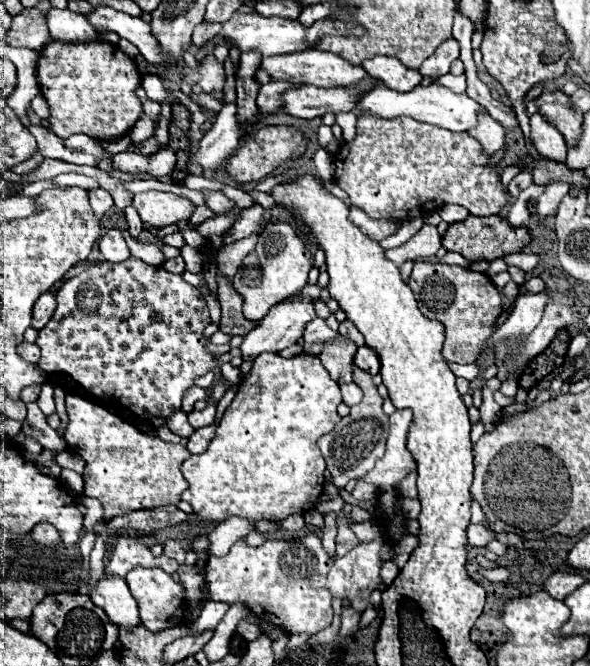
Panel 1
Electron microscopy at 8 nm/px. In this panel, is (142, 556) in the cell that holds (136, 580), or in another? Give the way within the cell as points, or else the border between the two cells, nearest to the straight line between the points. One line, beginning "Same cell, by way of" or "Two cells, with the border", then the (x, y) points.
Two cells, with the border (125, 577), (131, 570), (134, 570), (138, 566), (146, 566), (147, 568), (160, 568), (167, 572), (167, 574), (171, 575)

